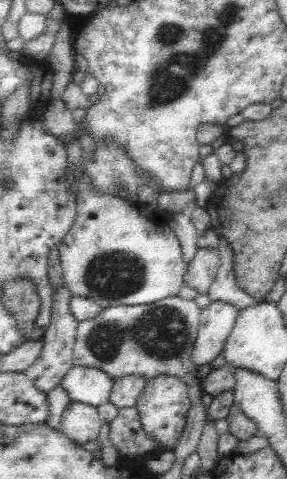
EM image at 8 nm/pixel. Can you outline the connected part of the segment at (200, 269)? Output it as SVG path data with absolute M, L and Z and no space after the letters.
M201 248L187 263L184 285L198 294L208 294L220 268L220 252L215 248Z

